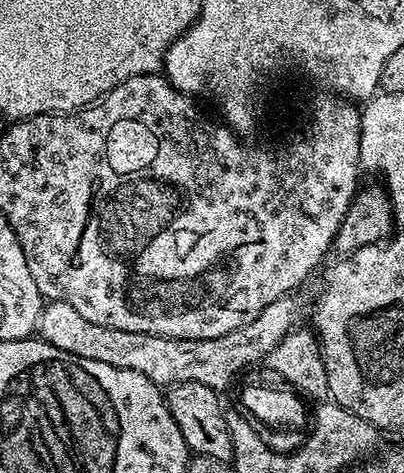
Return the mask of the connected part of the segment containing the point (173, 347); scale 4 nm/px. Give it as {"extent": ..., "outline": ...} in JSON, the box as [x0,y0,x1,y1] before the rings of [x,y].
{"extent":[38,297,296,391],"outline":[[[279,297],[254,323],[242,327],[218,339],[174,339],[155,337],[138,331],[118,331],[114,327],[102,327],[82,319],[74,307],[65,301],[48,301],[40,312],[38,326],[39,340],[58,347],[58,351],[70,351],[82,359],[94,359],[94,363],[110,363],[110,367],[122,367],[126,371],[138,371],[146,375],[158,386],[171,387],[177,381],[193,381],[217,391],[224,388],[236,377],[236,369],[244,369],[255,361],[263,362],[268,353],[278,346],[288,333],[294,329],[292,320],[296,317],[296,305],[288,297]]]}

